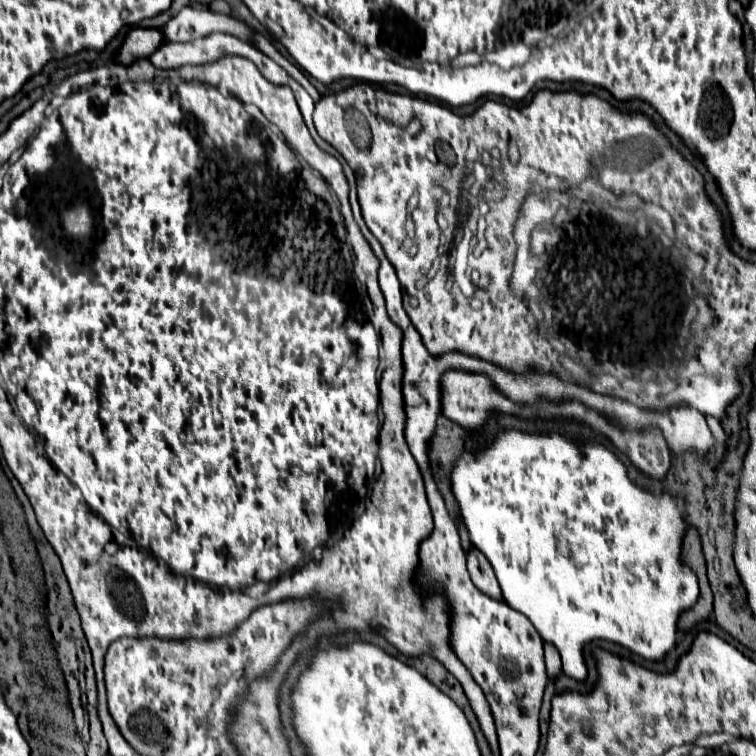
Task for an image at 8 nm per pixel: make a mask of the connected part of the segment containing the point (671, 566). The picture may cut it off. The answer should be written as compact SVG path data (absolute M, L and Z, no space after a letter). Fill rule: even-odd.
M499 432L497 440L485 446L485 450L479 450L477 454L463 452L463 456L459 458L451 474L451 486L453 486L457 504L459 504L459 514L469 530L469 538L473 546L479 548L491 562L497 574L499 586L503 590L503 600L511 608L523 612L533 622L533 626L537 628L537 632L541 634L545 642L555 644L563 660L563 672L575 680L585 680L587 676L587 668L583 660L583 644L595 638L617 642L647 660L661 660L677 642L679 614L691 608L699 596L697 576L681 562L681 538L685 532L685 524L681 520L681 510L677 506L677 500L671 496L661 496L661 494L653 494L647 490L639 490L627 478L627 468L623 466L623 462L611 450L607 450L605 446L597 446L597 444L600 443L579 443L570 438L557 436L557 434L529 436L521 432ZM563 520L567 522L567 530L561 528Z

